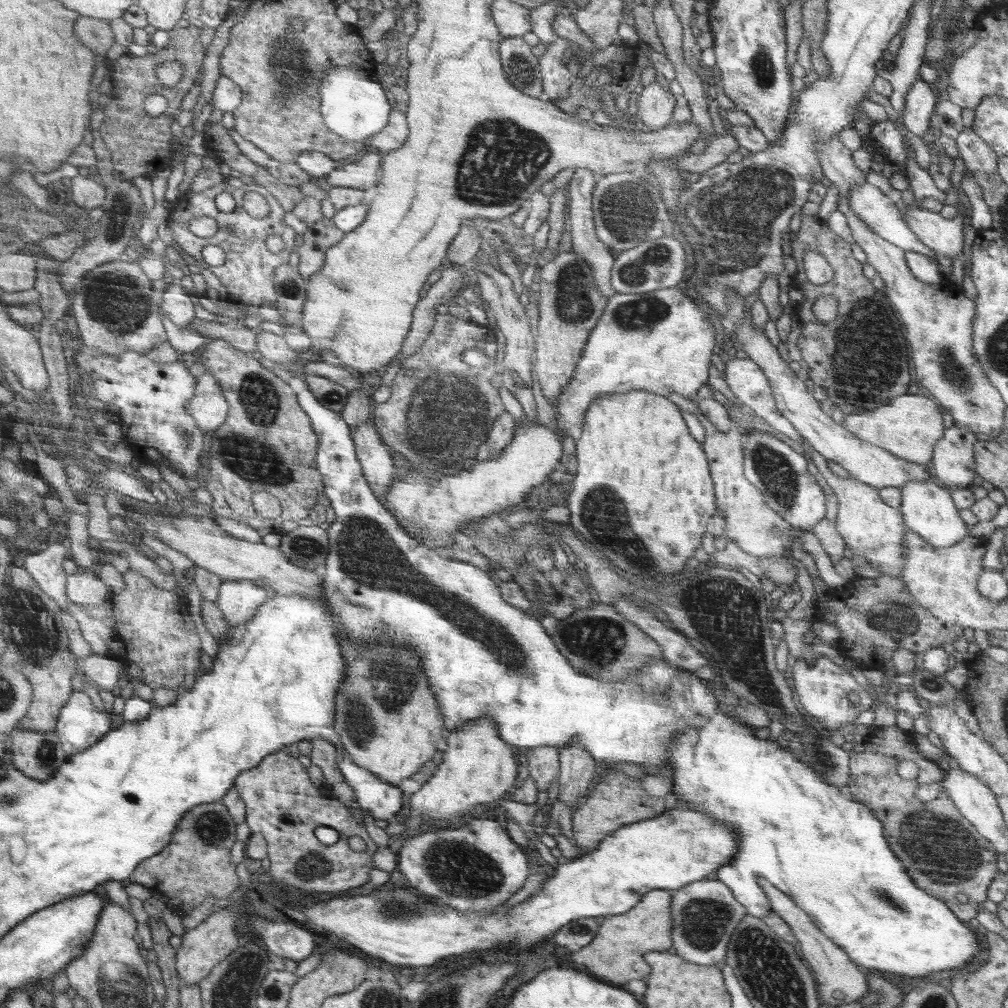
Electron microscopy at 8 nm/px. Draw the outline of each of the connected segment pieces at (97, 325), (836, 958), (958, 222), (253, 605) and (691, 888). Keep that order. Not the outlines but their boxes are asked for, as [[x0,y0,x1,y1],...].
[[72,261,168,358],[757,877,869,1007],[902,205,964,256],[215,580,266,625],[668,879,747,965]]

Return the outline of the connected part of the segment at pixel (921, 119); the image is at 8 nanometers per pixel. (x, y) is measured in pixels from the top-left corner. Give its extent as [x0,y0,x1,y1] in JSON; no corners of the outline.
[903,75,938,136]

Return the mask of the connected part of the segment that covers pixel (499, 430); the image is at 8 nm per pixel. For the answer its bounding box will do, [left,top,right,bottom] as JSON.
[477,412,516,460]

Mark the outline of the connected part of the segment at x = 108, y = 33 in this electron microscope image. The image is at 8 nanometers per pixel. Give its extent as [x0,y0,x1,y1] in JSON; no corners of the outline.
[78,16,116,57]

